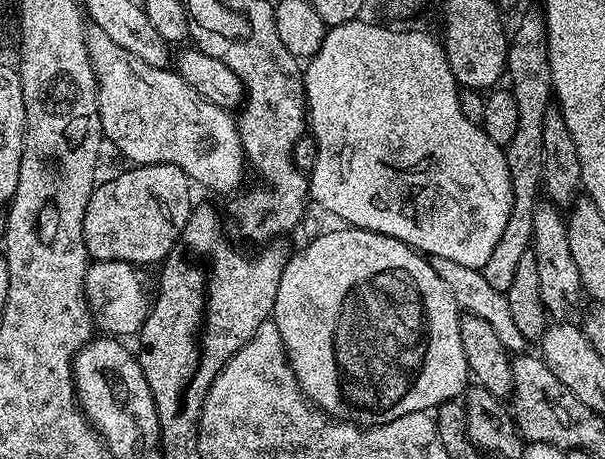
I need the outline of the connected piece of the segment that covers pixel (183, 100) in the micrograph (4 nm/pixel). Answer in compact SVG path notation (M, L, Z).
M90 25L85 28L88 61L98 82L98 112L102 122L102 134L115 152L122 147L145 147L149 153L164 151L163 162L176 165L191 181L210 191L230 191L234 193L248 175L246 154L238 137L238 126L233 114L222 107L212 105L188 81L179 77L178 72L164 67L144 65L140 57L132 57L128 49L115 45L104 29Z

